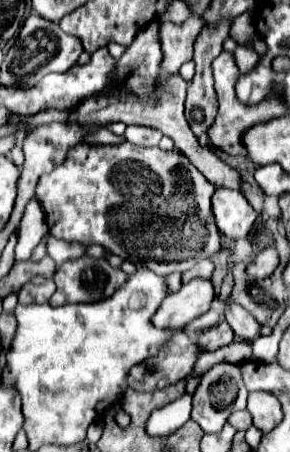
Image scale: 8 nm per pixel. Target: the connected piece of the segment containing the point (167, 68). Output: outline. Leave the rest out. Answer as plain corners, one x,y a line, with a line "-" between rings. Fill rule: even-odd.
191,17
183,23
161,23
161,47
163,47
163,71
177,75
179,67
193,59
195,37
207,23
201,17

